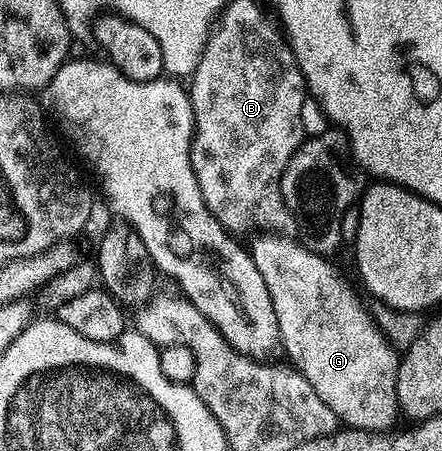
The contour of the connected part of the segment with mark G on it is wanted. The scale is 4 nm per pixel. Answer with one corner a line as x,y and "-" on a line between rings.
263,231
256,234
257,237
249,244
251,258
257,266
266,287
269,290
269,297
273,302
273,309
277,315
280,346
284,348
292,366
295,366
309,380
317,395
328,404
329,409
335,413
340,422
353,429
369,430
371,432
384,432
390,430
394,425
395,417
398,418
398,405
396,403
396,371
399,367
398,352
387,344
381,330
375,325
370,312
363,309
357,301
354,293
347,287
346,283
339,279
328,261
322,254
309,252
308,249
296,238
288,234
277,234
270,231

